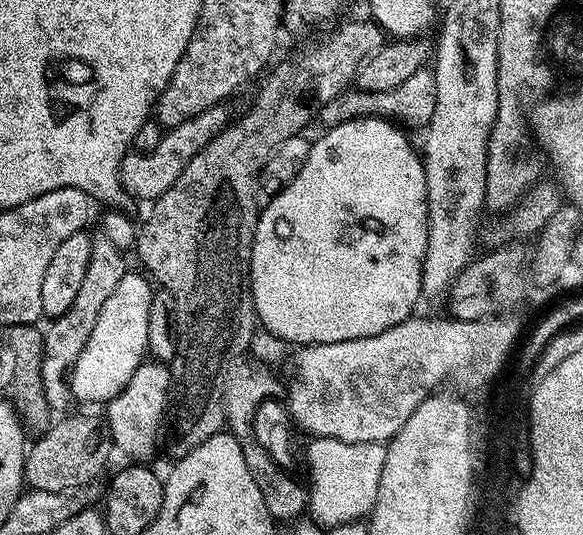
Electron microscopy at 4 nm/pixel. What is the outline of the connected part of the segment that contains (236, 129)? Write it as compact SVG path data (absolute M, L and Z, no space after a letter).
M371 19L352 20L340 25L326 42L318 43L313 50L289 62L277 61L263 75L264 83L252 107L197 152L173 186L151 203L152 211L148 219L139 223L134 254L140 257L141 264L145 266L143 269L151 275L155 285L174 296L176 305L176 354L170 363L172 384L166 411L166 426L172 429L168 450L173 454L173 459L185 458L191 450L206 444L206 440L225 429L224 387L228 384L228 375L247 355L244 353L258 331L250 284L250 252L256 231L258 184L262 168L278 147L301 133L305 129L303 126L319 115L325 103L349 89L361 64L380 50L385 42L384 31Z

